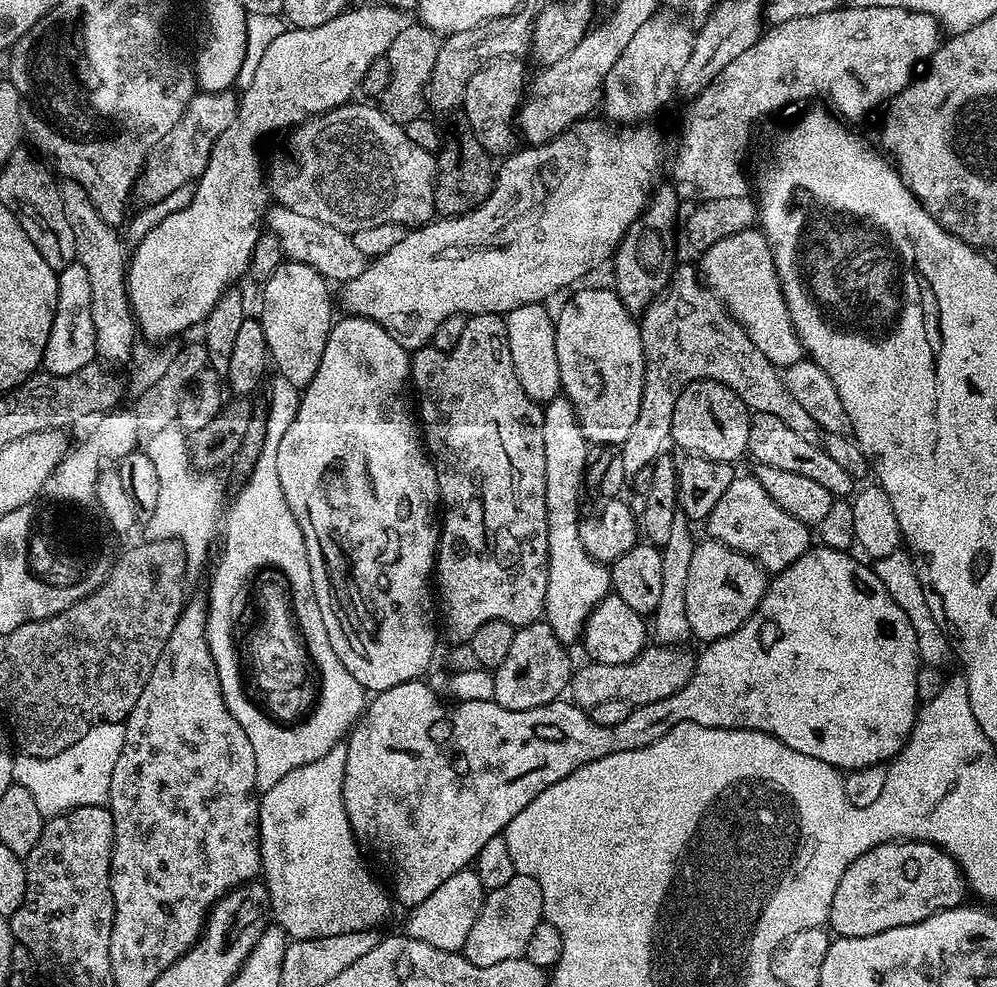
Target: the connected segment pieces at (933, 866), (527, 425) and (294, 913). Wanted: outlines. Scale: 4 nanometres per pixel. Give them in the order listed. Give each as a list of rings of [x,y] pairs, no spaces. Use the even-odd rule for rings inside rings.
[[[924,840],[879,844],[854,858],[846,874],[842,874],[842,882],[838,882],[838,890],[834,890],[828,924],[837,937],[862,938],[894,926],[922,922],[947,908],[961,907],[965,903],[964,892],[964,873],[943,848],[935,848]]]
[[[483,312],[483,313],[482,313],[482,314],[478,314],[478,315],[477,315],[477,316],[469,316],[469,317],[467,317],[467,319],[466,319],[466,330],[462,330],[462,338],[458,338],[458,346],[454,346],[454,347],[453,347],[453,348],[452,348],[452,349],[451,349],[451,350],[450,350],[450,351],[449,351],[449,352],[443,352],[443,351],[442,351],[442,350],[438,350],[438,349],[437,349],[437,348],[433,348],[433,347],[431,347],[431,346],[425,346],[425,347],[423,347],[423,348],[417,348],[417,349],[415,349],[415,351],[413,351],[413,352],[412,352],[412,353],[411,353],[411,356],[410,356],[410,384],[411,384],[411,387],[413,387],[413,386],[414,386],[414,387],[416,387],[416,388],[417,388],[417,390],[418,390],[418,391],[420,391],[420,416],[419,416],[419,412],[418,412],[418,424],[419,424],[419,427],[420,427],[420,428],[421,428],[421,429],[422,429],[422,443],[423,443],[423,445],[424,445],[424,447],[425,447],[425,449],[426,449],[426,451],[427,451],[427,453],[428,453],[428,455],[429,455],[429,457],[430,457],[430,459],[431,459],[431,461],[432,461],[432,465],[433,465],[433,466],[435,466],[435,468],[436,468],[436,487],[437,487],[437,489],[438,489],[438,500],[439,500],[439,503],[440,503],[440,504],[441,504],[441,505],[442,505],[442,508],[443,508],[443,504],[444,504],[444,524],[443,524],[443,520],[442,520],[442,527],[441,527],[441,528],[440,528],[440,529],[439,529],[439,532],[438,532],[438,547],[437,547],[437,549],[436,549],[436,567],[435,567],[435,569],[434,569],[434,584],[435,584],[435,587],[436,587],[436,588],[437,588],[437,589],[438,589],[438,600],[439,600],[439,603],[440,603],[440,600],[441,600],[441,602],[442,602],[442,603],[444,603],[444,628],[445,628],[445,630],[446,630],[446,631],[448,631],[448,636],[449,636],[449,638],[450,638],[450,639],[452,639],[452,642],[468,642],[468,641],[471,641],[471,639],[472,639],[472,635],[473,635],[473,634],[474,634],[474,630],[478,630],[478,626],[483,626],[483,625],[484,625],[484,623],[486,623],[486,622],[490,622],[490,621],[491,621],[491,620],[501,620],[501,621],[502,621],[502,622],[506,622],[506,623],[507,623],[507,624],[511,624],[511,625],[513,625],[513,626],[523,626],[523,625],[526,625],[526,624],[534,624],[534,623],[537,623],[537,621],[539,621],[539,620],[540,620],[540,619],[541,619],[541,617],[543,617],[543,614],[544,614],[544,599],[545,599],[545,598],[546,598],[546,582],[547,582],[547,581],[548,581],[548,535],[547,535],[547,534],[546,534],[546,446],[542,446],[542,422],[543,422],[543,421],[544,421],[544,409],[543,409],[543,407],[541,407],[541,405],[540,405],[540,404],[539,404],[539,403],[537,403],[537,401],[535,401],[535,400],[531,400],[531,399],[530,399],[530,398],[529,398],[529,397],[528,397],[528,396],[527,396],[527,395],[526,395],[526,394],[525,394],[525,393],[524,393],[524,391],[523,391],[523,390],[522,390],[522,386],[521,386],[521,385],[520,385],[520,383],[519,383],[519,382],[518,382],[518,378],[517,378],[517,377],[516,377],[516,371],[515,371],[515,370],[514,370],[514,362],[513,362],[513,361],[512,361],[512,359],[511,359],[511,358],[510,358],[510,346],[509,346],[509,345],[508,345],[508,335],[507,335],[507,334],[506,334],[506,326],[505,326],[505,325],[504,325],[504,322],[505,322],[505,317],[504,317],[504,316],[503,316],[503,315],[500,315],[500,314],[497,314],[497,313],[495,313],[495,312]]]
[[[343,743],[336,744],[322,758],[310,762],[306,766],[298,766],[282,778],[282,782],[277,782],[272,788],[263,789],[259,797],[260,802],[260,867],[262,869],[262,883],[268,890],[268,908],[270,916],[275,923],[284,929],[289,937],[297,940],[312,940],[326,938],[328,935],[350,934],[354,931],[364,929],[379,929],[384,916],[388,916],[394,909],[391,899],[384,900],[384,892],[380,889],[380,884],[368,873],[368,868],[364,865],[364,860],[360,857],[361,845],[352,832],[352,827],[346,814],[346,806],[342,798],[342,782],[346,774],[346,747]]]

